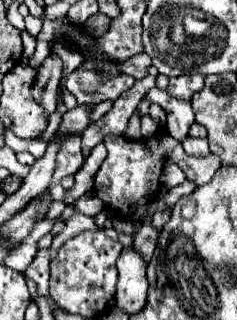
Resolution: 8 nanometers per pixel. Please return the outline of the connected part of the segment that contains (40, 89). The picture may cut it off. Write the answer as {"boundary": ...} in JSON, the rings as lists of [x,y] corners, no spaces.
{"boundary":[[[50,53],[40,69],[38,69],[38,77],[32,85],[32,95],[36,101],[40,101],[40,105],[46,109],[46,113],[54,113],[56,111],[56,89],[62,77],[62,59],[54,53]]]}

